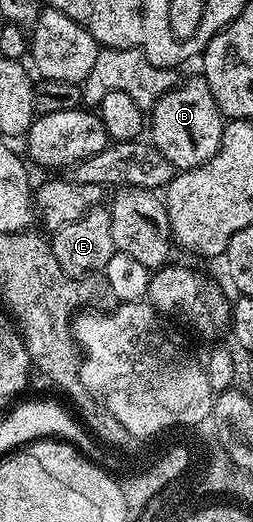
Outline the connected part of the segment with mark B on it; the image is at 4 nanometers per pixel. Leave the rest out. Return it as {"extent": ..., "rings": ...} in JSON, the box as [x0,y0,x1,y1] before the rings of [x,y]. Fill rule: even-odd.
{"extent":[147,75,226,171],"rings":[[[197,75],[190,81],[184,81],[167,91],[153,104],[147,117],[147,133],[151,138],[151,144],[163,151],[163,155],[167,155],[167,159],[177,171],[194,169],[214,157],[221,146],[226,122],[215,103],[215,95],[211,95],[211,87],[207,87],[204,76]]]}

